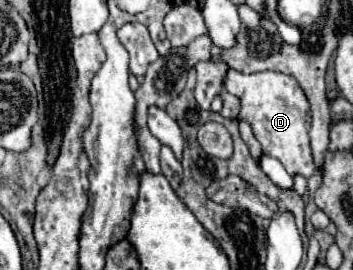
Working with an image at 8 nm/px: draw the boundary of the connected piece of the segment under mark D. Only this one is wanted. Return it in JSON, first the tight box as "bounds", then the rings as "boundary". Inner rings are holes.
{"bounds":[225,68,315,178],"boundary":[[[231,68],[225,78],[225,90],[241,100],[241,112],[237,118],[251,124],[253,134],[263,148],[263,154],[277,158],[291,176],[301,174],[305,178],[311,178],[311,174],[315,172],[309,148],[311,112],[309,100],[305,98],[305,92],[303,88],[299,88],[297,80],[271,70],[243,74]]]}

